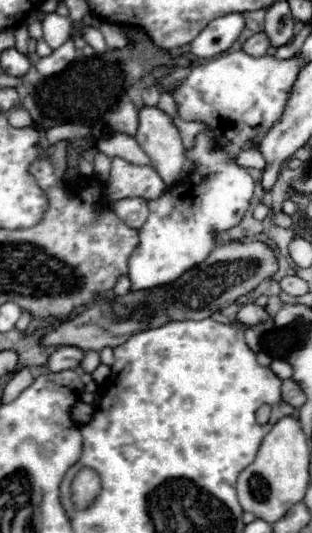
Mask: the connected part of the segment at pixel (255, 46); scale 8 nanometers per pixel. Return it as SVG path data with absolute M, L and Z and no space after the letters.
M264 31L254 33L254 35L242 45L242 49L244 49L248 55L254 55L254 57L266 55L268 47L270 47L270 39L268 39L268 35L266 35Z

